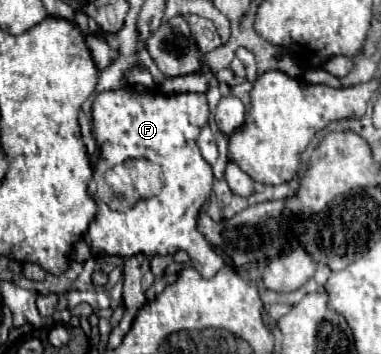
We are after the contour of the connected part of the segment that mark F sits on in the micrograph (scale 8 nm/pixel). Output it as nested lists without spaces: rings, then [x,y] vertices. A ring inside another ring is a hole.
[[[121,87],[95,97],[93,133],[101,149],[101,157],[109,163],[109,167],[135,157],[157,161],[165,175],[165,185],[157,197],[157,203],[149,203],[147,207],[113,211],[99,203],[97,217],[83,237],[93,257],[131,257],[137,253],[153,257],[173,255],[175,251],[183,249],[189,253],[193,267],[207,279],[225,265],[221,253],[217,253],[215,247],[209,245],[207,239],[197,231],[199,209],[207,201],[213,187],[211,165],[201,157],[197,147],[197,135],[205,125],[209,125],[205,93],[161,95],[139,93],[135,89]]]

